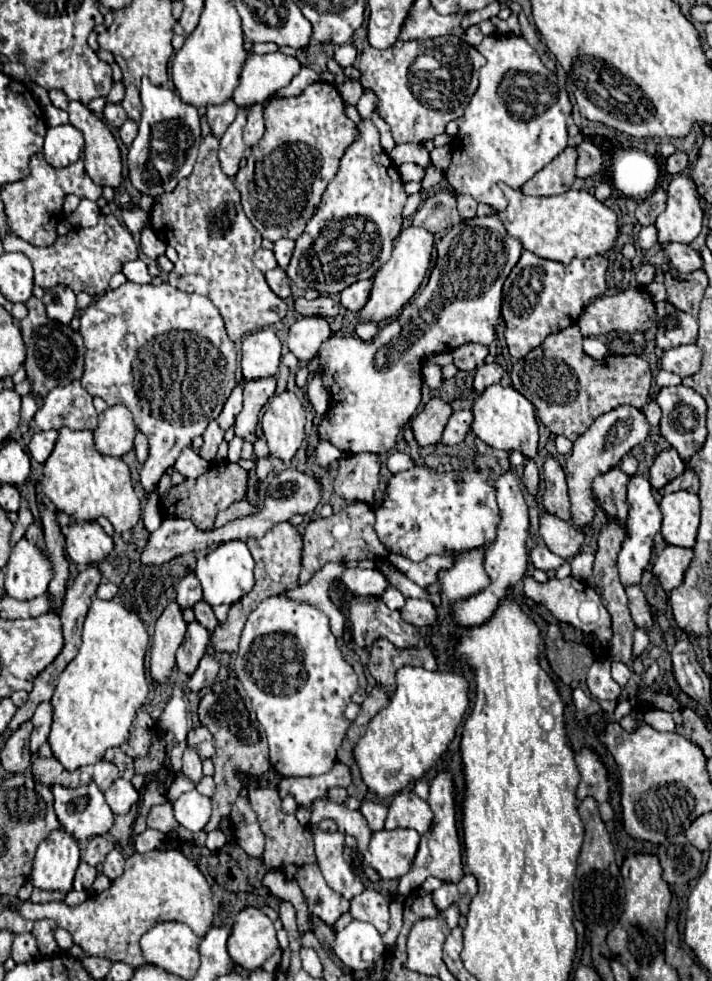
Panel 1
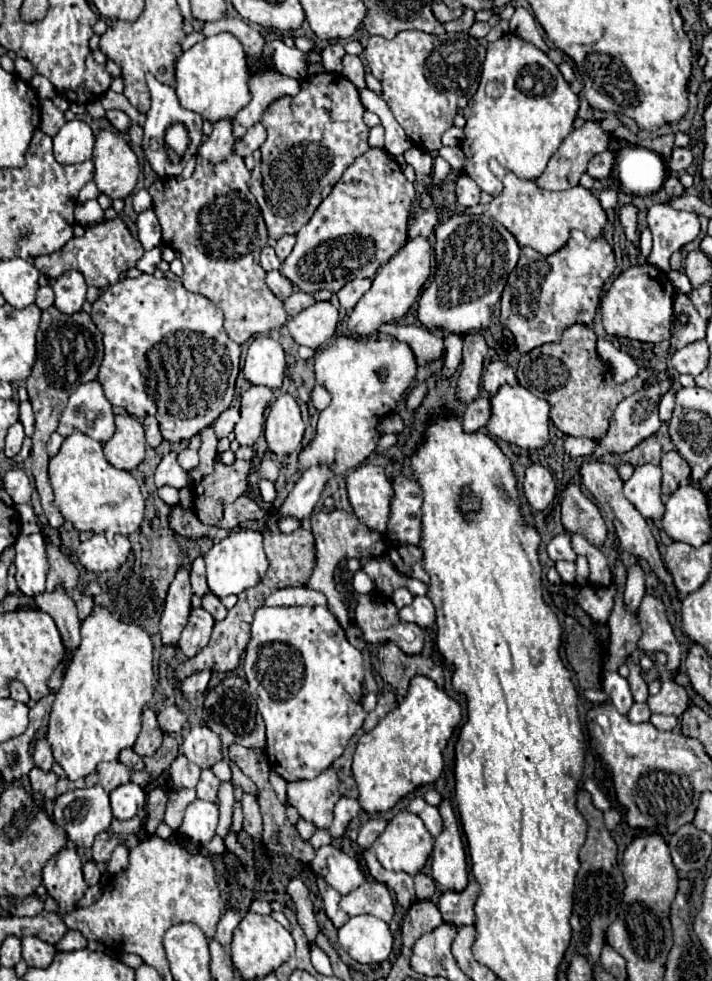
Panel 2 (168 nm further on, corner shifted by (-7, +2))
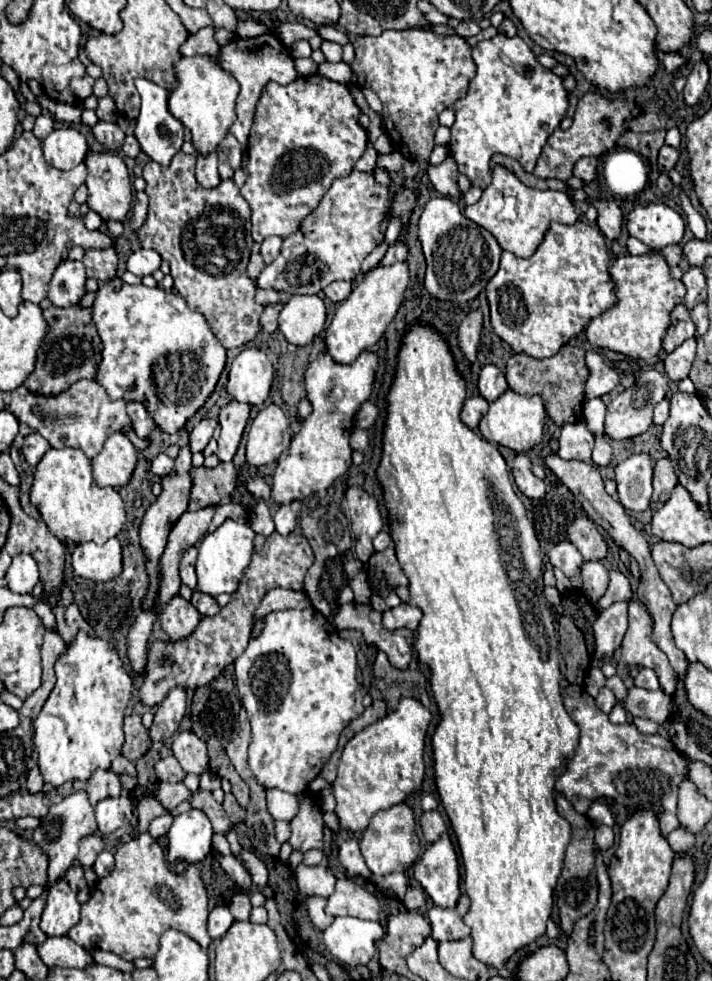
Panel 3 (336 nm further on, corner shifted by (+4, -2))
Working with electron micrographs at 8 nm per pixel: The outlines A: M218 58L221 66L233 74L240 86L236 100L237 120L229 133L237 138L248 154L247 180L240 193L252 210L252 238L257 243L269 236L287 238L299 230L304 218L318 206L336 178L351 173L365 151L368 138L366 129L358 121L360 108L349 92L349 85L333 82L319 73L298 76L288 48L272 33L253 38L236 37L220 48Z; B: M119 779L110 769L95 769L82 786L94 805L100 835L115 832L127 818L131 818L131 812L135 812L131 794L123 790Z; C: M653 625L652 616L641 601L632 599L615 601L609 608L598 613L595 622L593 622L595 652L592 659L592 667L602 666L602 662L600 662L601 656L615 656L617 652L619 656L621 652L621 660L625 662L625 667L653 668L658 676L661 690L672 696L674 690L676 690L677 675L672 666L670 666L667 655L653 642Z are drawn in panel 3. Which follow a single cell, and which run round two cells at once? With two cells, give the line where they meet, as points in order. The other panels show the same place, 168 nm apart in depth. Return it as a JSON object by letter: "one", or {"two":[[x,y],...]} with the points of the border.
{"A":{"two":[[298,77],[284,85],[271,81],[263,89],[255,105],[253,121],[245,147]]},"B":{"two":[[123,790],[119,795],[105,797],[94,805]]},"C":{"two":[[629,600],[627,604],[626,632],[619,644],[618,651]]}}

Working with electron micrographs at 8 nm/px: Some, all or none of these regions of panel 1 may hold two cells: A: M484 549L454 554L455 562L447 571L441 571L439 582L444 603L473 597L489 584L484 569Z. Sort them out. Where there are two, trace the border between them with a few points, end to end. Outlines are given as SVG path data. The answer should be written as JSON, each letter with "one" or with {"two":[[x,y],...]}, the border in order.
{"A":"one"}

